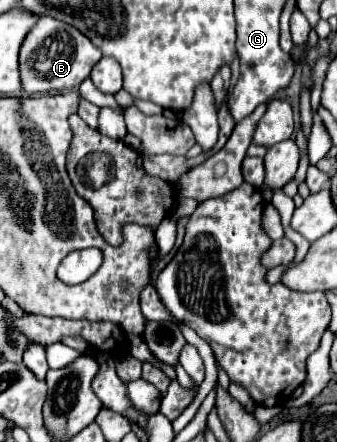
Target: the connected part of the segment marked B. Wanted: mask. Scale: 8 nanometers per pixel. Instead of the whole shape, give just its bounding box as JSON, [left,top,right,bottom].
[19,17,101,93]

